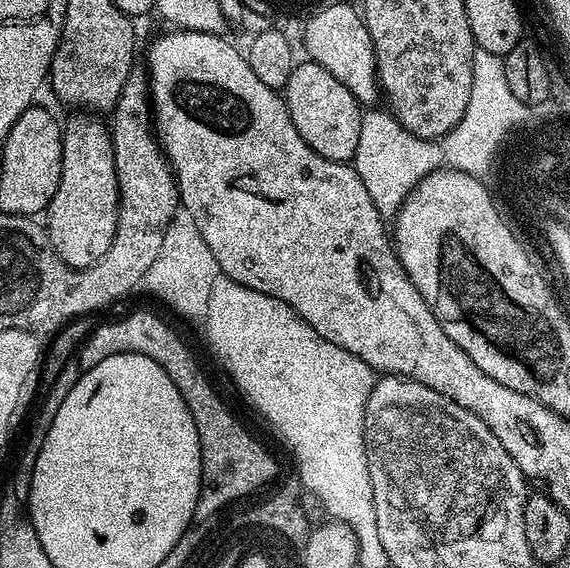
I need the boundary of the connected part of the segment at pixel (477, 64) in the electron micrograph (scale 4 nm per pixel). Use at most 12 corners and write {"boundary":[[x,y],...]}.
{"boundary":[[475,47],[465,116],[441,139],[448,162],[493,166],[530,118],[503,57]]}

